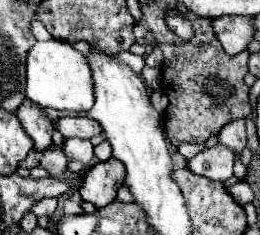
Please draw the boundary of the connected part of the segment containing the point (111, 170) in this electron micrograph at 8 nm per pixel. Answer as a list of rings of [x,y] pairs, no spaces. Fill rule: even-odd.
[[[110,158],[106,162],[98,162],[88,170],[84,178],[84,184],[80,188],[82,200],[92,202],[96,208],[102,208],[116,200],[116,192],[124,184],[124,180],[126,168],[120,160]]]

